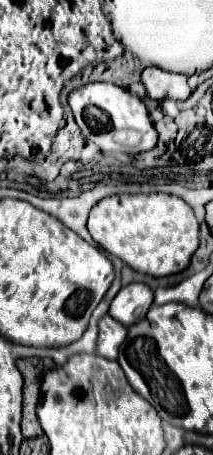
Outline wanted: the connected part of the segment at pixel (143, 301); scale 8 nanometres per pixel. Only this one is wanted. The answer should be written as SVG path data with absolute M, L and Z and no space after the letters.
M133 282L133 284L123 286L117 292L117 296L111 300L109 314L117 322L121 322L125 326L131 326L137 320L145 318L151 304L153 304L153 290L147 284Z

